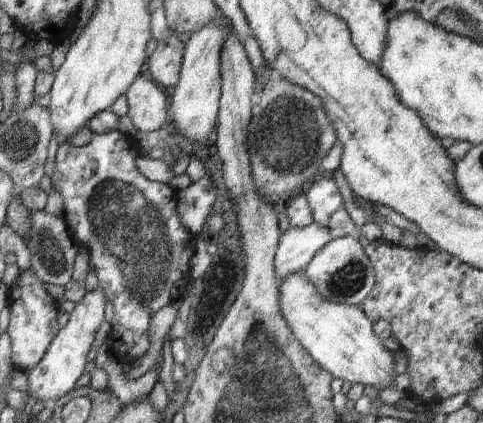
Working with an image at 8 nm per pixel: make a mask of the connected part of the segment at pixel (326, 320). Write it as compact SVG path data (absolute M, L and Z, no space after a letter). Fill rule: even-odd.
M304 272L284 277L278 286L280 293L280 311L288 321L292 335L298 343L310 353L314 362L333 378L344 382L375 387L378 394L392 387L398 375L395 375L396 361L382 341L374 333L374 322L358 309L358 306L330 303L323 300L316 287L308 283Z

